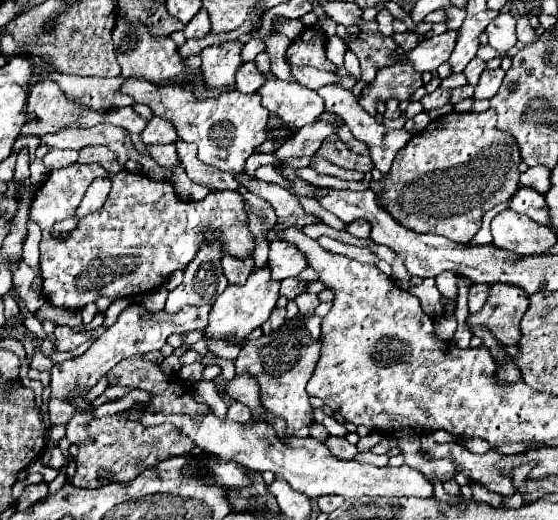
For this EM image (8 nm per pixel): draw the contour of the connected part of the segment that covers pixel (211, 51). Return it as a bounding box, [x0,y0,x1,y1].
[201,42,241,88]

